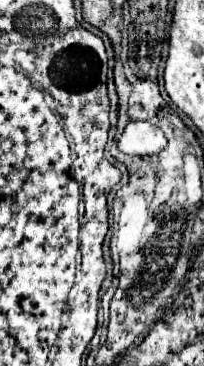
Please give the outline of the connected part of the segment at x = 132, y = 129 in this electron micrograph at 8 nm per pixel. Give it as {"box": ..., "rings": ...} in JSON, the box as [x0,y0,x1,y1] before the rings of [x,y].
{"box":[118,120,168,156],"rings":[[[138,120],[126,126],[124,134],[118,140],[118,150],[130,156],[148,156],[164,150],[166,142],[168,140],[158,126]]]}

